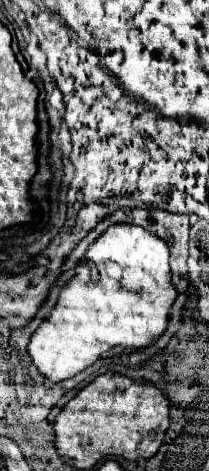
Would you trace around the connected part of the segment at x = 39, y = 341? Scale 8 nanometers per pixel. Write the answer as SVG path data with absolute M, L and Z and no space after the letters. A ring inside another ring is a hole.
M114 223L88 247L86 253L98 271L98 281L82 283L78 277L72 277L62 287L50 315L40 323L28 341L28 355L32 357L34 365L44 377L56 383L74 377L90 367L96 359L130 353L132 349L154 343L154 339L164 333L170 307L176 299L176 289L170 281L168 245L154 233L132 223Z

